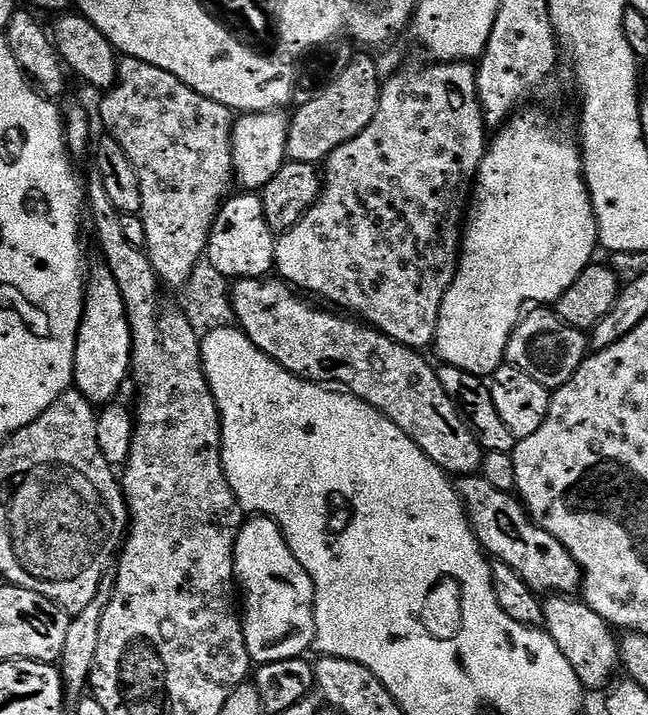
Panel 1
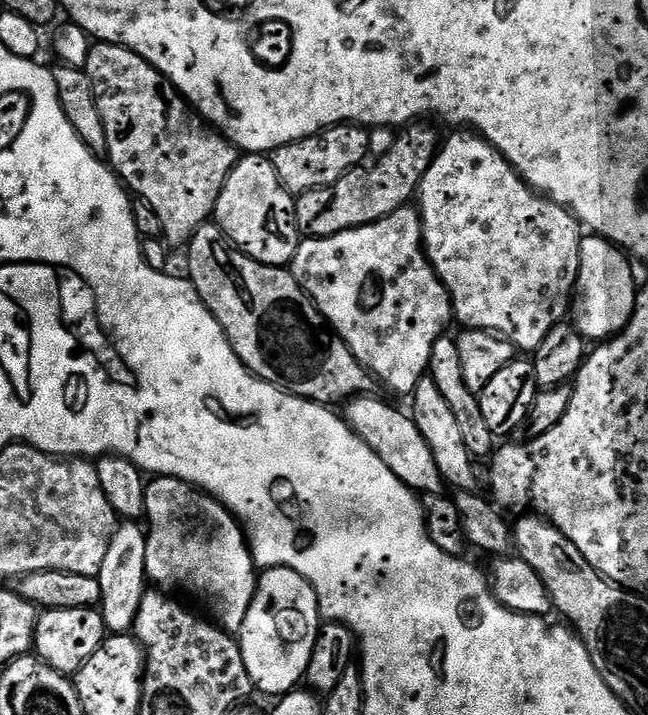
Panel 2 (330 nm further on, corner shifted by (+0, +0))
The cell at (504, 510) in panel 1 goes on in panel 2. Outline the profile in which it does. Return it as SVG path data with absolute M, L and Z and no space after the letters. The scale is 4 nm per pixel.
M365 394L363 396L353 396L351 400L343 405L342 415L347 420L352 431L408 488L417 494L439 493L442 488L440 471L432 457L432 451L426 446L418 426L412 421L411 415L407 411L399 412L396 408L391 408L384 400L379 400L376 394Z

